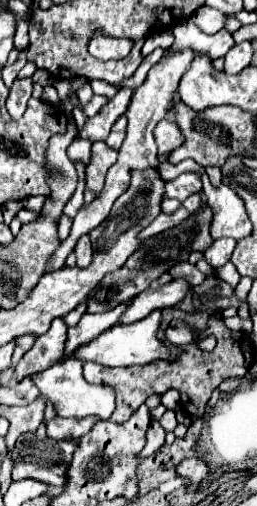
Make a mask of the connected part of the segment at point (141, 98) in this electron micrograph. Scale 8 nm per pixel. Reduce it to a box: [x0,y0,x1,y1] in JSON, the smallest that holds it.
[47,50,195,272]

